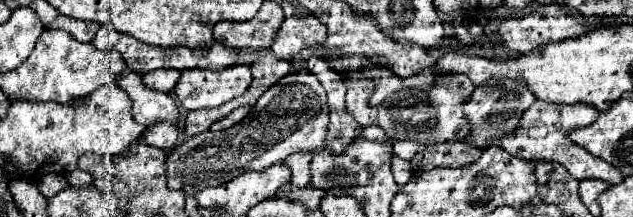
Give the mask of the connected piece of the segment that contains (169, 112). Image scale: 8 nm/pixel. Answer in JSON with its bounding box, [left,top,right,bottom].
[118,71,180,125]

